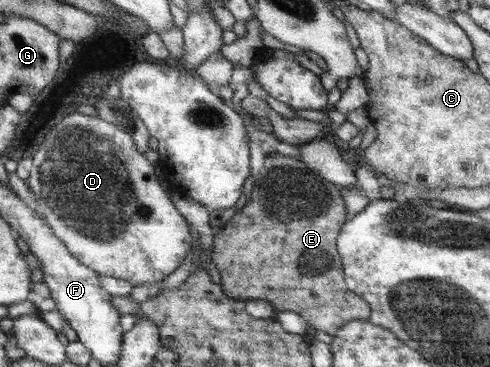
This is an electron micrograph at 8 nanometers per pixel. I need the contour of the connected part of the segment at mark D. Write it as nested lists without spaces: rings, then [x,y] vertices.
[[[74,112],[68,114],[59,124],[56,124],[50,133],[42,140],[39,149],[32,157],[32,167],[29,170],[29,177],[26,180],[30,192],[36,195],[36,210],[44,217],[49,225],[53,228],[54,234],[58,236],[69,247],[69,250],[85,263],[86,266],[96,270],[102,276],[112,276],[112,278],[120,278],[120,280],[128,280],[132,286],[142,286],[142,284],[152,284],[161,282],[169,274],[172,274],[186,258],[186,254],[192,248],[192,236],[190,236],[190,228],[188,221],[176,210],[168,192],[160,186],[160,182],[154,176],[154,166],[148,162],[148,158],[134,146],[134,138],[128,131],[120,130],[114,123],[105,122],[94,116],[85,116]]]

